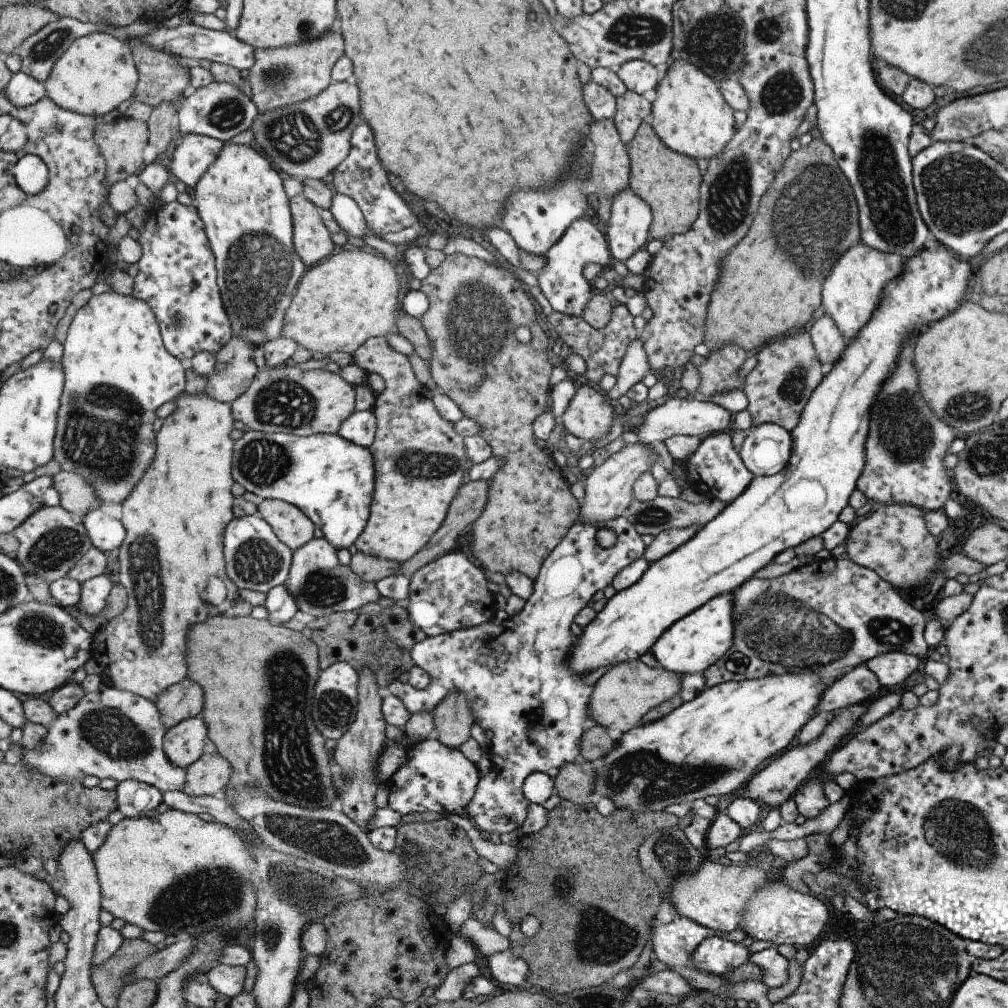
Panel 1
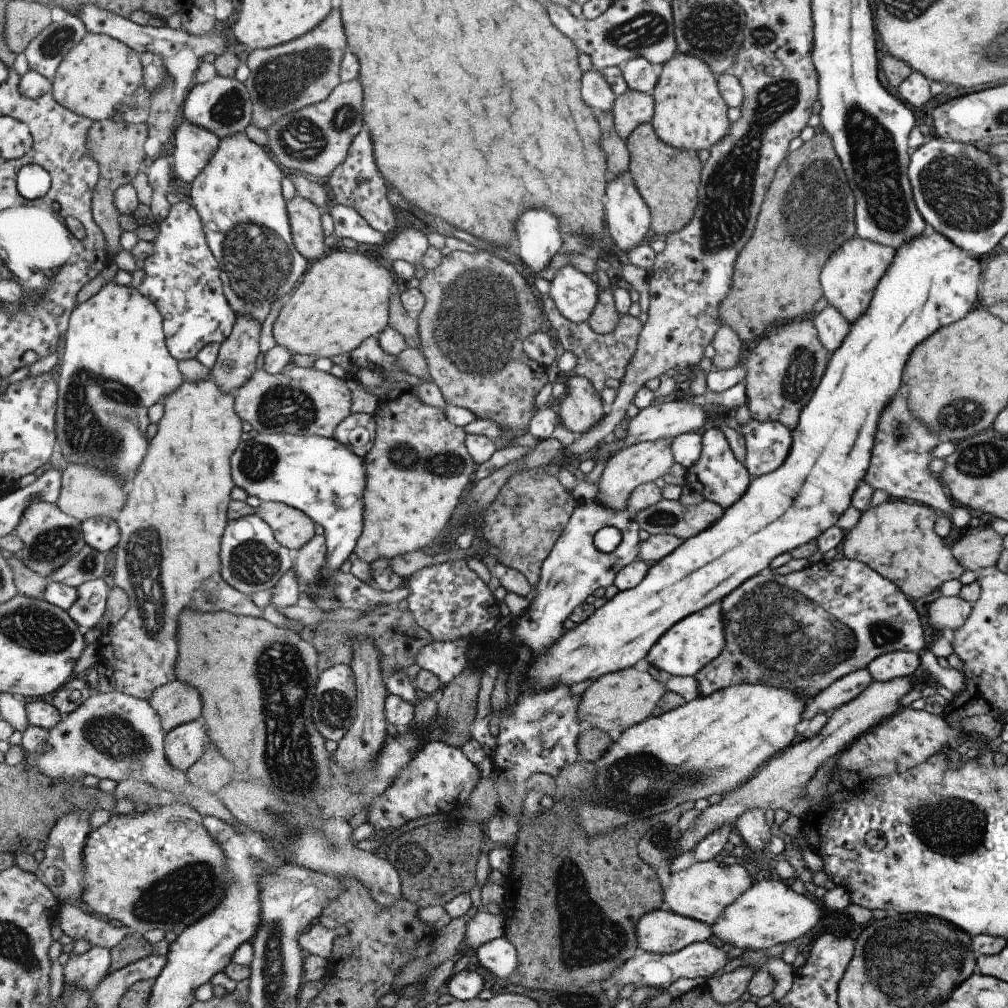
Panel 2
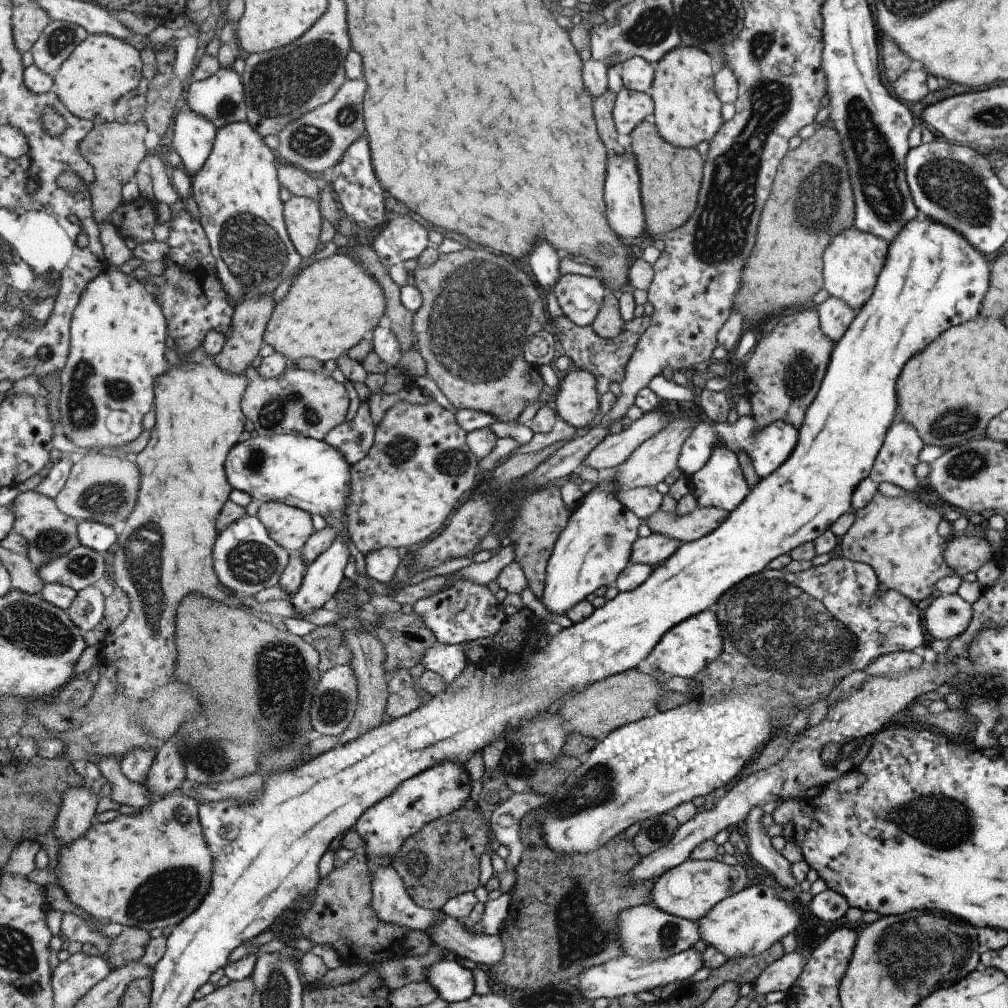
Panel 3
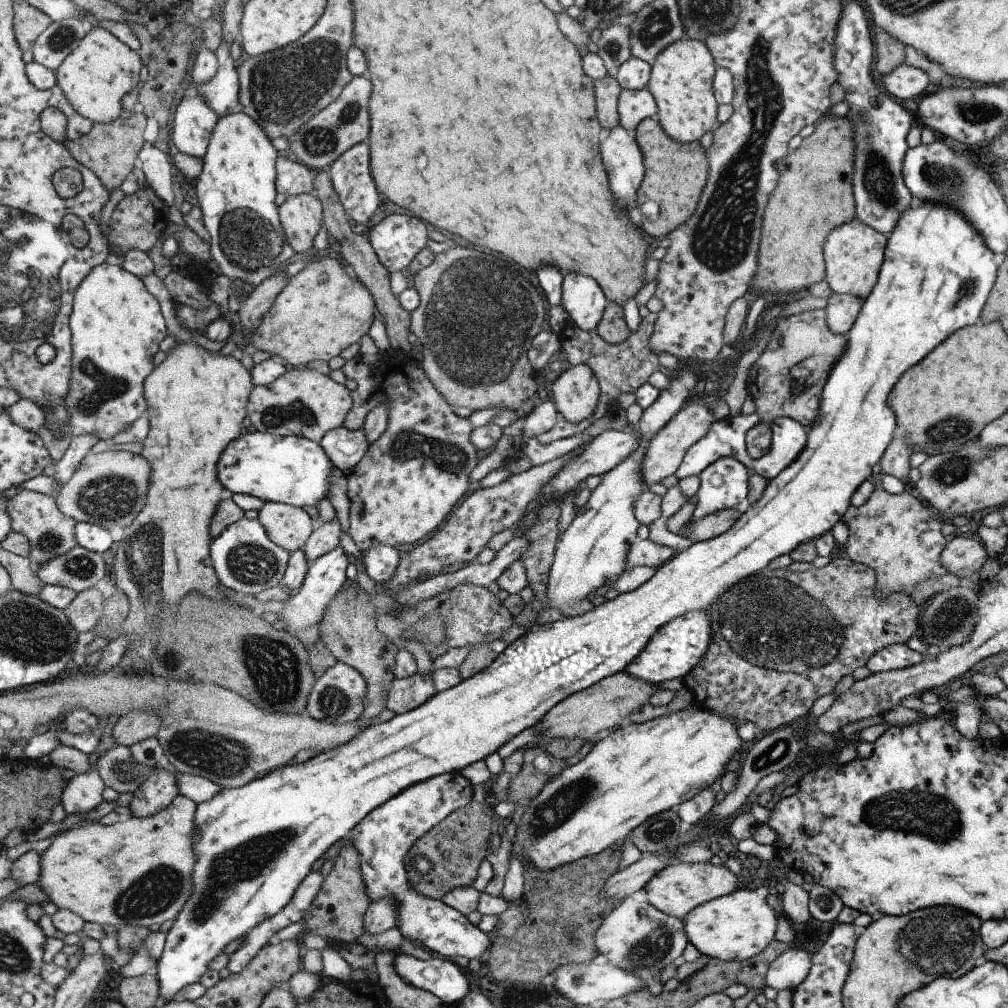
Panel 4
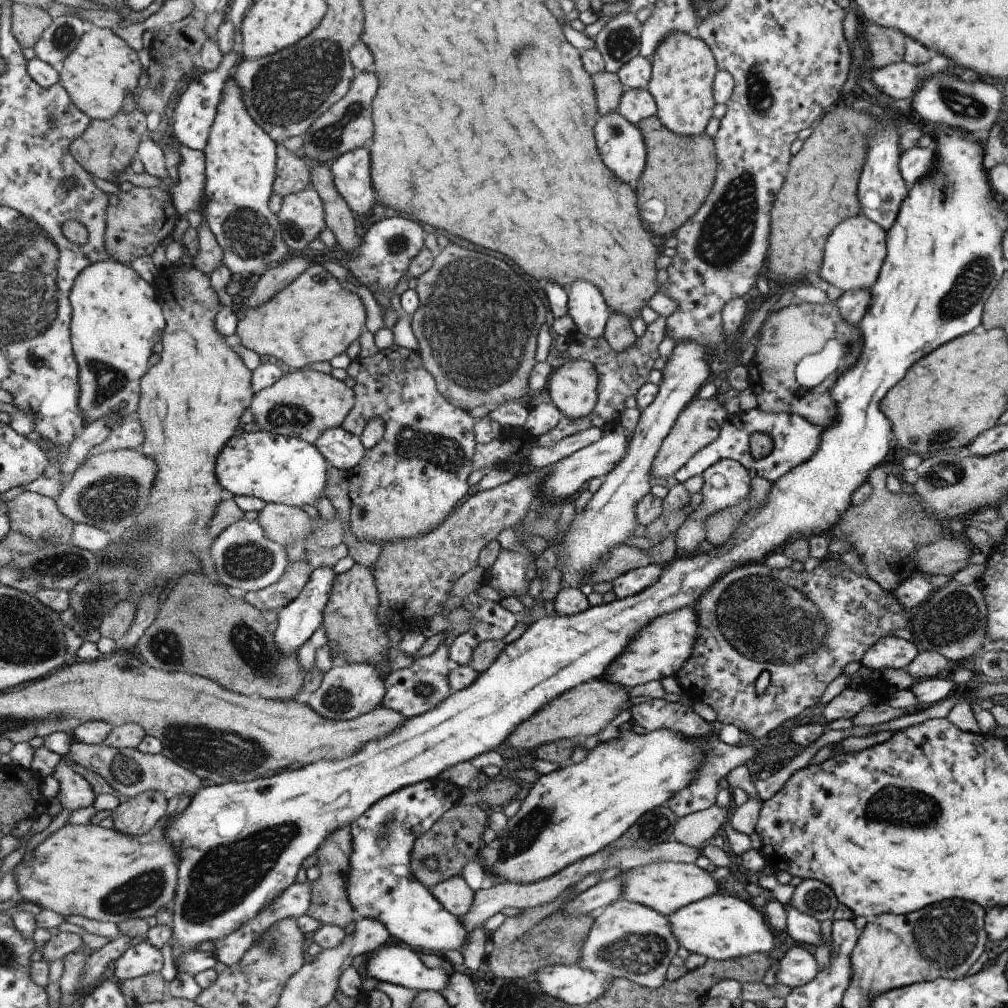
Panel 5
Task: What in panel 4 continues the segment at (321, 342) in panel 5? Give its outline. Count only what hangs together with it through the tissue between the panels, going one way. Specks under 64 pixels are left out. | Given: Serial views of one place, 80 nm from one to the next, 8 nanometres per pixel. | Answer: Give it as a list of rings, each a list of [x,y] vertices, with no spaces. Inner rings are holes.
[[[324,258],[308,263],[291,278],[275,304],[250,334],[252,350],[263,350],[287,361],[289,367],[304,367],[313,360],[333,360],[368,334],[377,312],[372,292],[351,276],[342,258]]]

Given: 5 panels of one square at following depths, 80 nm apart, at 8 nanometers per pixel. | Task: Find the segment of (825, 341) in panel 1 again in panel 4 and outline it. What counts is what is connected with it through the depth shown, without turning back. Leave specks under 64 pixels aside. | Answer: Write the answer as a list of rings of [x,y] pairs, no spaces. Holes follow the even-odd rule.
[[[832,293],[823,310],[826,314],[828,329],[833,334],[845,334],[861,308],[861,299],[850,294]]]

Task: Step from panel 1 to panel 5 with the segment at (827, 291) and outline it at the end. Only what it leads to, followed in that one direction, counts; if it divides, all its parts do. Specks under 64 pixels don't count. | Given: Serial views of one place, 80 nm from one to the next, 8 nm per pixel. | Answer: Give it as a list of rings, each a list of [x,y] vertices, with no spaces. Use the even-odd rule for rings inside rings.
[[[863,213],[843,219],[824,242],[822,261],[817,276],[843,290],[867,289],[877,280],[886,255],[886,232]]]

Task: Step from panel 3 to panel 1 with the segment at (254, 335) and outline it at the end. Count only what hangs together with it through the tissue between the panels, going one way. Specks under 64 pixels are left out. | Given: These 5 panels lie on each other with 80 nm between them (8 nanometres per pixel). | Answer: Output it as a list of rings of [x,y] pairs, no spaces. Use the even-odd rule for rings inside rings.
[[[233,335],[217,354],[217,364],[207,379],[207,392],[218,401],[231,403],[247,392],[256,374],[261,370],[253,360],[257,348],[245,337]]]

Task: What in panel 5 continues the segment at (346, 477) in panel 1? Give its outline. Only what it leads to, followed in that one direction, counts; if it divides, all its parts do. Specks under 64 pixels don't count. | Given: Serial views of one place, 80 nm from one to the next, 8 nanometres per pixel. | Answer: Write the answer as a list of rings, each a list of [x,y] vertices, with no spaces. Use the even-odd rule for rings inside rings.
[[[269,431],[243,432],[233,437],[217,462],[218,479],[227,496],[255,496],[265,503],[292,507],[316,506],[324,493],[329,464],[313,443]],[[333,567],[313,569],[310,581],[305,585],[304,591],[298,596],[297,600],[278,614],[278,624],[274,634],[277,644],[280,646],[280,651],[284,655],[301,650],[313,638],[313,632],[321,626],[323,612],[328,607],[327,602],[330,601],[335,576]]]

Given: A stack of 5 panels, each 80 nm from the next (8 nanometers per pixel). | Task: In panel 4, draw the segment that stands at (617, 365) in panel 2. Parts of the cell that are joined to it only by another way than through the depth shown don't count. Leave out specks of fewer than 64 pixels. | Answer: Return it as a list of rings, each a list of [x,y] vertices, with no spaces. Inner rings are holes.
[[[655,313],[641,319],[638,329],[631,331],[622,343],[616,345],[610,345],[608,342],[605,342],[595,331],[584,331],[579,327],[573,326],[573,324],[568,324],[563,328],[557,337],[559,338],[559,348],[565,354],[565,364],[568,366],[581,363],[588,365],[598,380],[600,393],[594,411],[584,421],[570,423],[559,417],[553,428],[537,437],[537,440],[542,445],[548,445],[550,442],[580,433],[589,424],[593,424],[597,418],[612,414],[618,407],[616,398],[621,392],[633,394],[637,387],[642,385],[652,372],[658,370],[657,356],[653,351],[650,351],[650,346],[648,345],[648,338],[653,332],[655,319]]]

